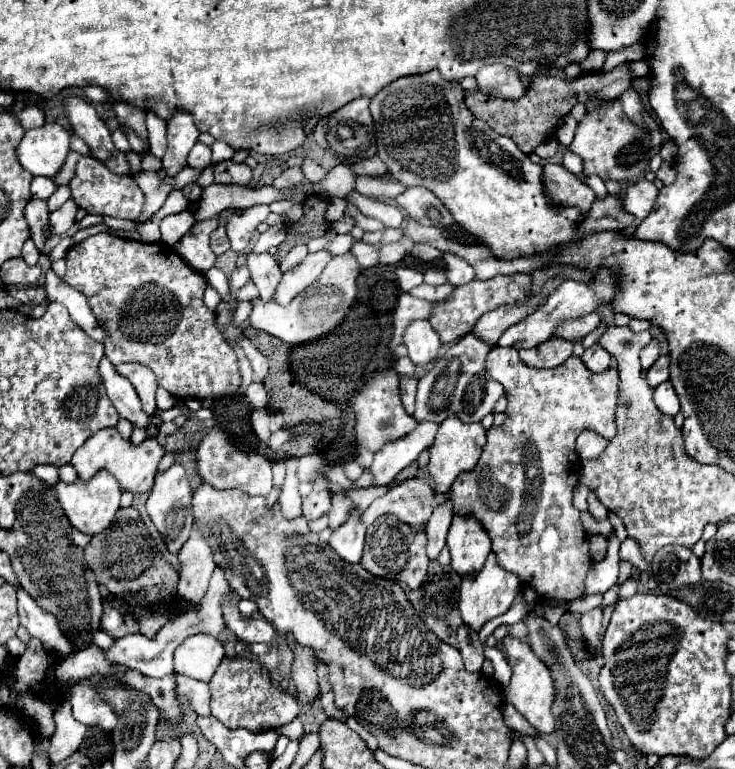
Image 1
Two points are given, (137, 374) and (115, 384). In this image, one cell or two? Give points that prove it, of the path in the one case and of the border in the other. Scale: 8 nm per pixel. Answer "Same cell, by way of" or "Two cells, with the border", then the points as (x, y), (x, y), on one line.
Two cells, with the border (115, 366), (117, 373), (126, 377), (128, 382), (134, 387), (145, 413), (151, 416)

